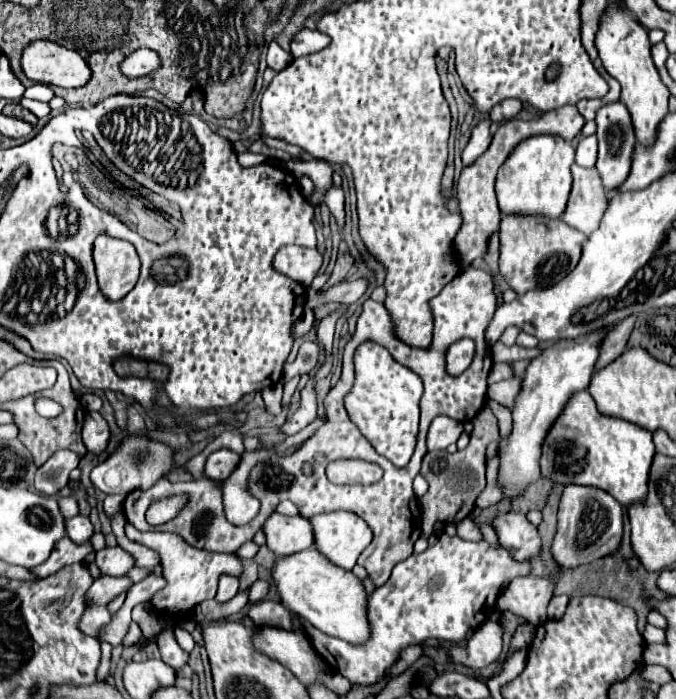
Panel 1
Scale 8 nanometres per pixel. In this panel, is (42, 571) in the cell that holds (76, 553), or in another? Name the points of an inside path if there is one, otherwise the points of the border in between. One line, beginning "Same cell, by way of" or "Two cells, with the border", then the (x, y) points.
Same cell, by way of (60, 562)

